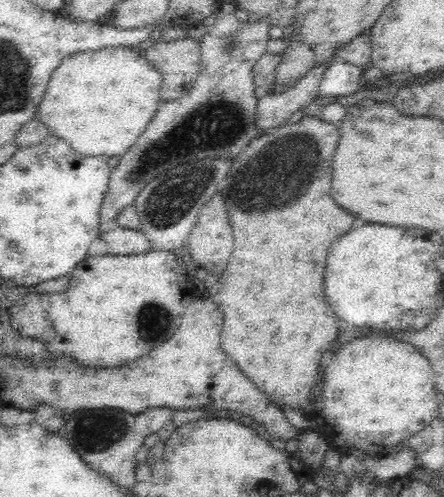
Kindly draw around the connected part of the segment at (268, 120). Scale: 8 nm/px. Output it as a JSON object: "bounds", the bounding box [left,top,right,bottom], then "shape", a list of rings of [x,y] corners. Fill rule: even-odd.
{"bounds":[257,56,340,134],"shape":[[[333,56],[328,61],[322,61],[318,67],[307,71],[292,88],[274,95],[262,95],[258,99],[257,126],[264,134],[274,133],[274,130],[284,123],[290,122],[298,111],[304,110],[318,96],[323,75],[332,62],[340,60]]]}

